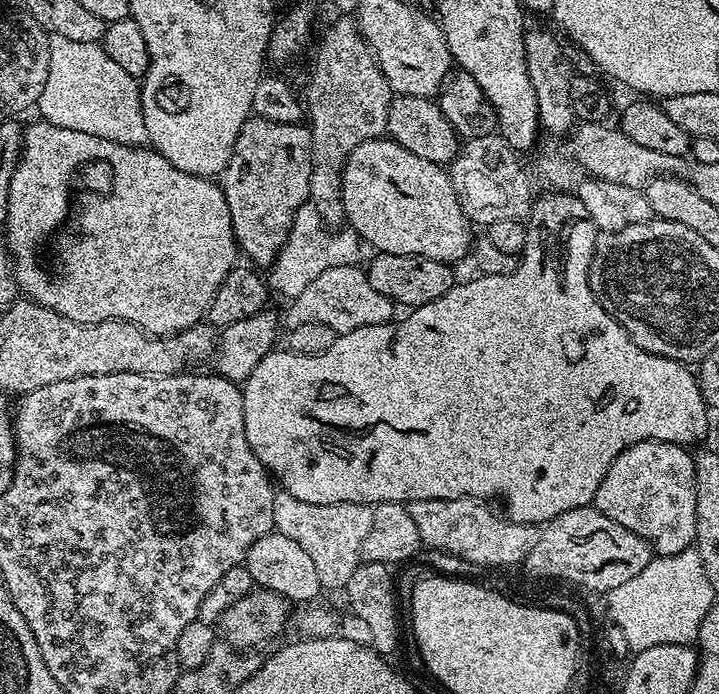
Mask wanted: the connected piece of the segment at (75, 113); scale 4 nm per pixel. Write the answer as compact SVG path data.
M49 36L48 45L50 46L50 70L46 74L46 86L42 86L42 94L38 101L38 109L40 108L39 115L51 122L54 126L62 126L66 130L78 130L82 134L94 134L94 138L106 138L110 142L118 142L119 144L143 145L147 141L148 135L146 134L146 122L142 118L140 84L138 83L137 77L126 74L126 70L122 70L122 66L118 66L118 62L110 59L110 54L106 54L106 50L100 44L73 42L71 38Z

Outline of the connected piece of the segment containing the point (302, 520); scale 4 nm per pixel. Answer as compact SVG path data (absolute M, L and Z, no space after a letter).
M280 490L274 498L274 529L286 534L286 538L294 538L294 542L310 554L321 589L344 590L350 582L350 574L354 574L362 562L362 542L366 542L366 534L370 534L372 513L373 509L367 504L302 502L302 498L294 498L294 494Z

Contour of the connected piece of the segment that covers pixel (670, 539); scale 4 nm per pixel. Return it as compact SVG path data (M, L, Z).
M643 440L618 454L598 486L594 506L606 518L634 530L652 547L656 556L673 556L693 547L696 538L696 487L694 486L693 453L687 447L662 442L661 440Z

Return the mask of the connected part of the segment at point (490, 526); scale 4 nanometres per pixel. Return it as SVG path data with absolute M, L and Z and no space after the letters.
M471 496L409 500L406 507L425 549L457 556L468 564L481 564L484 568L519 565L536 541L537 529L533 525L519 524L503 515L495 516L485 501L474 500Z

